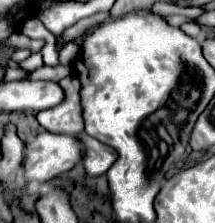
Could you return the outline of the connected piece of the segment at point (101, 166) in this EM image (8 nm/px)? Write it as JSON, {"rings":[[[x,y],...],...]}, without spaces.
{"rings":[[[82,133],[78,137],[80,137],[80,141],[84,141],[84,161],[82,163],[86,167],[86,173],[88,175],[104,175],[116,161],[116,151],[86,133]]]}

